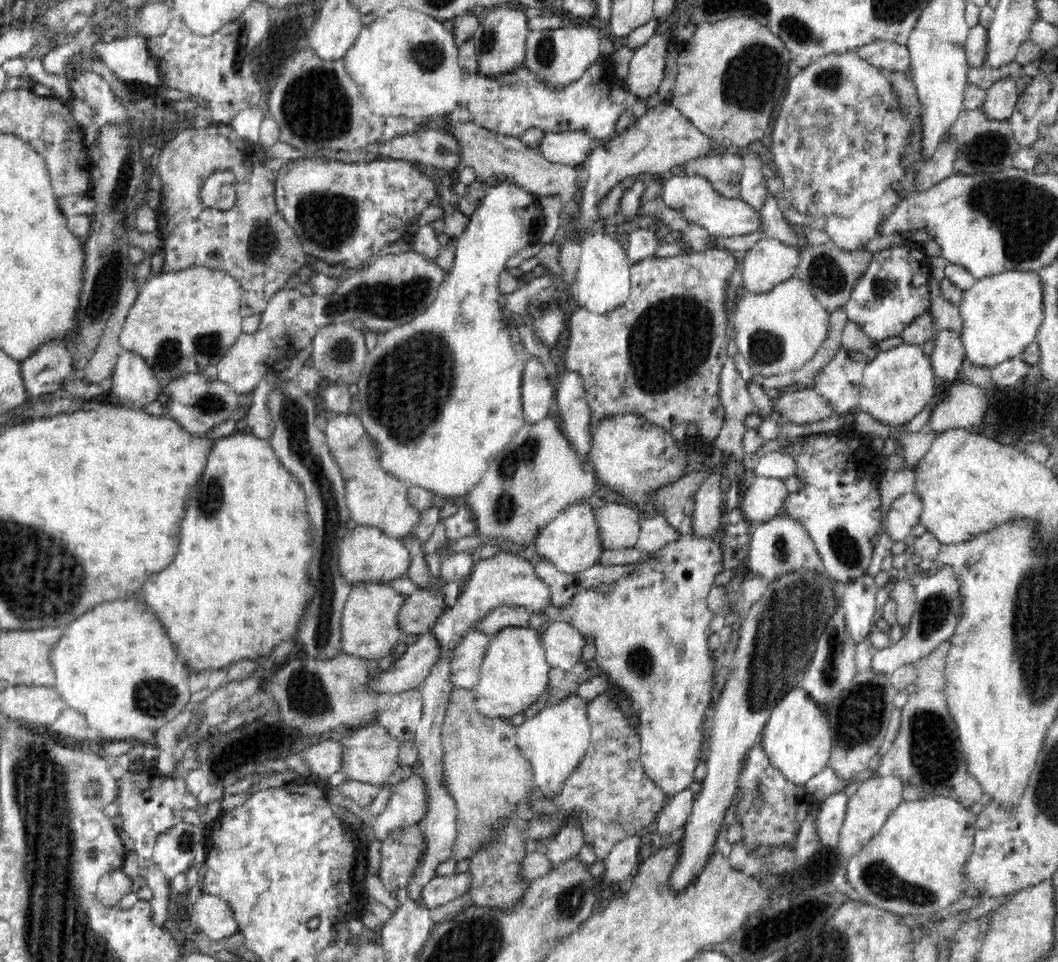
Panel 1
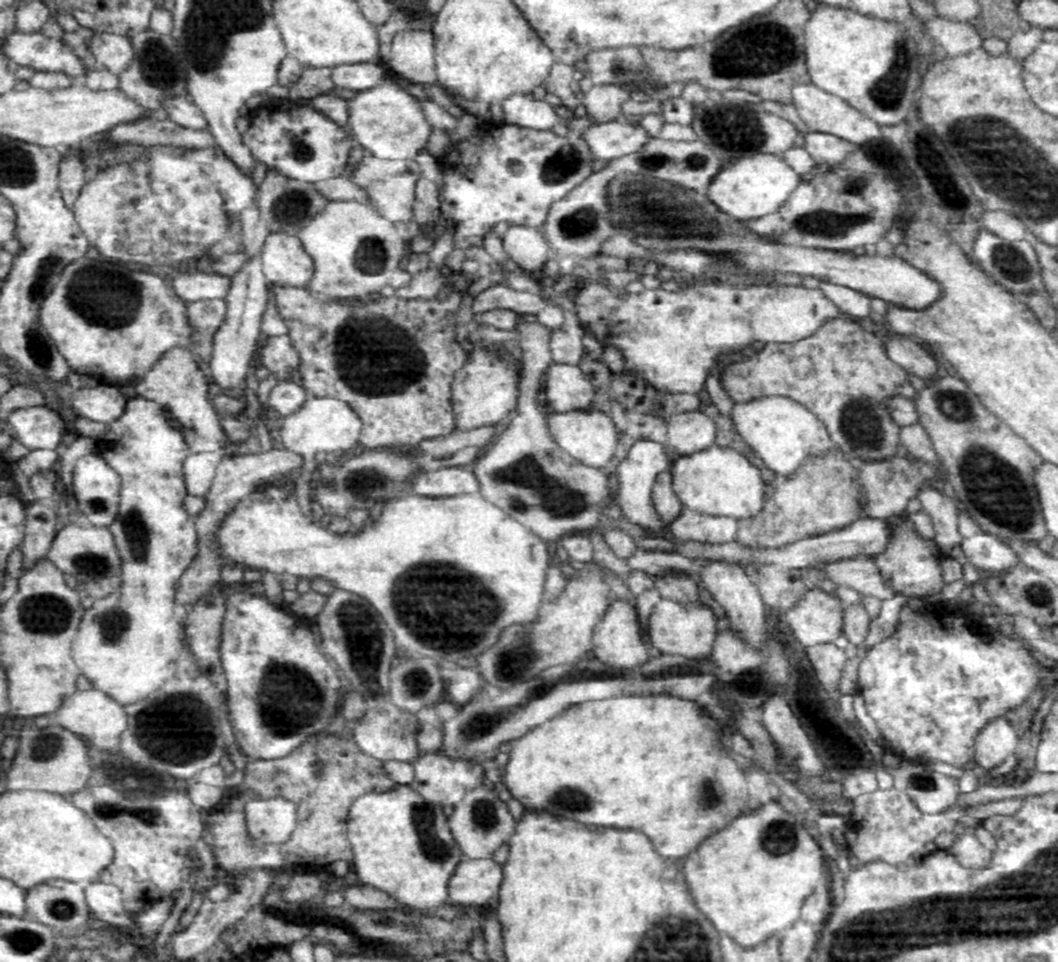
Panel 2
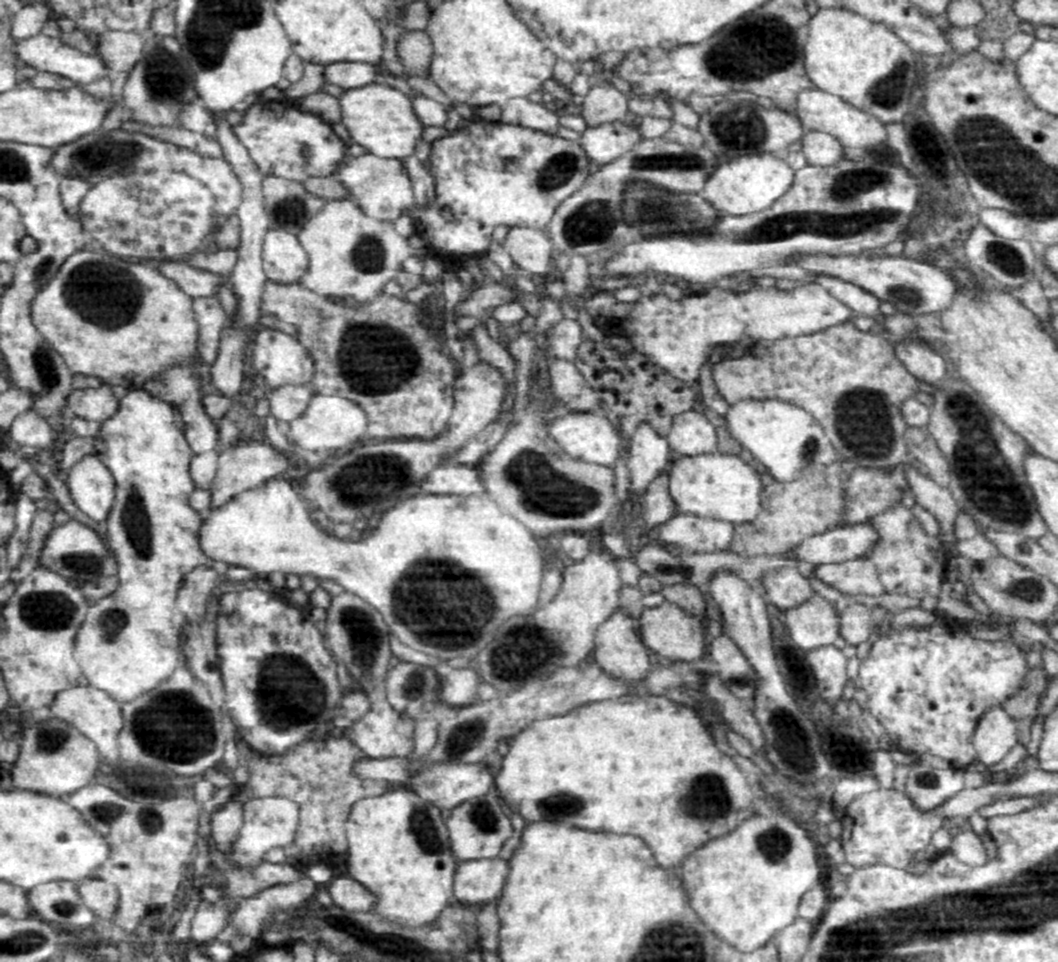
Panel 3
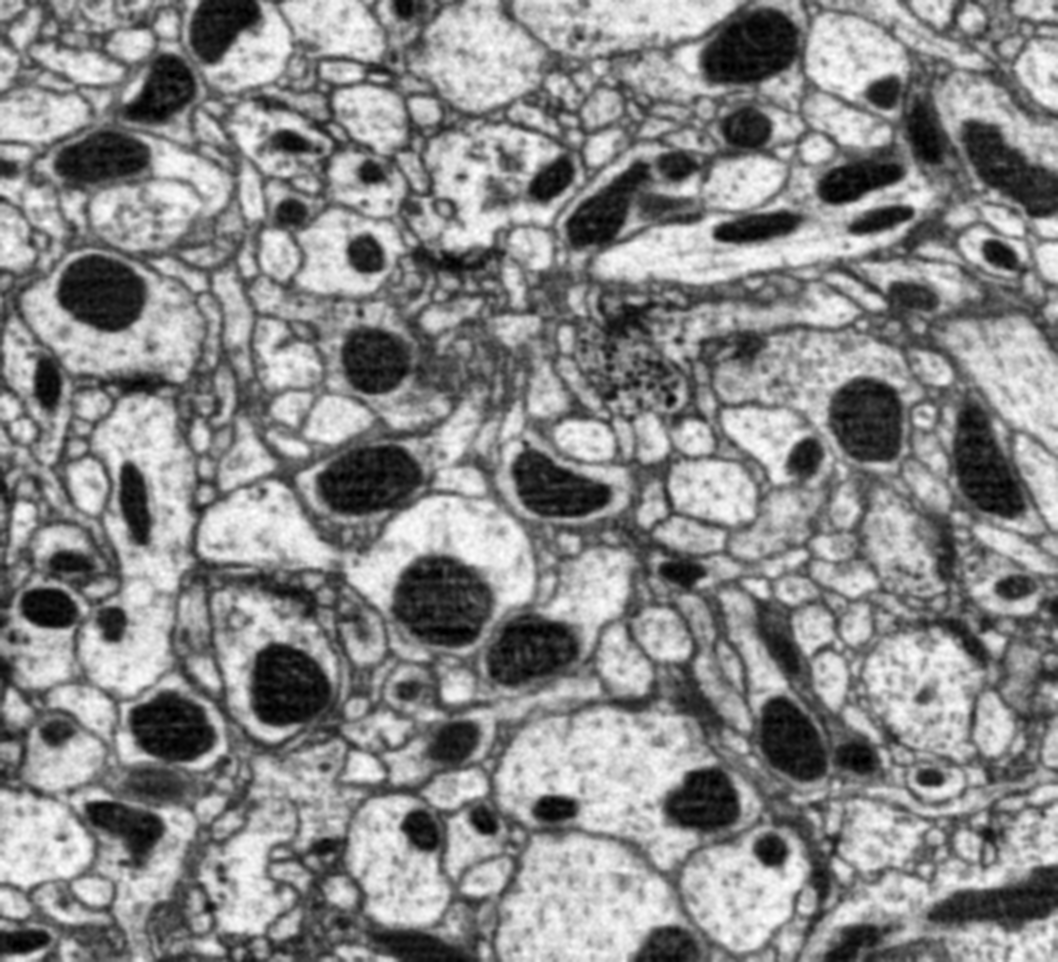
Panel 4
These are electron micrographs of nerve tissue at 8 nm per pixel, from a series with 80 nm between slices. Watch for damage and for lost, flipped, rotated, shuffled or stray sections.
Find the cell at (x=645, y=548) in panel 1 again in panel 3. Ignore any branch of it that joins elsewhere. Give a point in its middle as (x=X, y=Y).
(x=565, y=338)

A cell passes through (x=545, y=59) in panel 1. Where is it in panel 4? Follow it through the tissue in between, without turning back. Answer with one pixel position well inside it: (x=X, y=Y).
(x=87, y=480)

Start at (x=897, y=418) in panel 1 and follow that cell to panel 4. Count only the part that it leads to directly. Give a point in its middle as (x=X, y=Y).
(x=376, y=115)

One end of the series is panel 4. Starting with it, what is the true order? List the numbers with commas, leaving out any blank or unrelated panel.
4, 3, 2, 1

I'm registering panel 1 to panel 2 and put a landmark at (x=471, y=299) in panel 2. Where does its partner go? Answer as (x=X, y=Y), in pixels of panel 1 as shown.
(x=716, y=441)

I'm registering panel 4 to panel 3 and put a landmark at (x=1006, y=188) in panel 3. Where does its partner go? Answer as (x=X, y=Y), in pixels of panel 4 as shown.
(x=1006, y=188)

